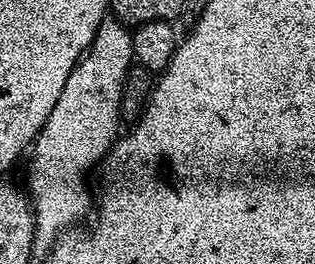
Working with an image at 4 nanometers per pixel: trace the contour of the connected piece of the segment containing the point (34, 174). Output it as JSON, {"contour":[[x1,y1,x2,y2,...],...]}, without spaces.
{"contour":[[116,19,102,21,88,51,77,60,71,75,67,75,67,87,63,87,55,107,51,107,51,115,47,115,47,123,43,123,41,134,31,146,33,158,29,161,27,196,33,207,35,241,38,246,52,246,60,234,81,223,85,216,86,218,90,216,91,201,89,205,89,189,85,186,85,173,91,172,96,165,98,168,104,162,105,154,113,148,113,142,119,136,117,123,122,120,121,96,125,77,134,64,132,41,132,32,122,22]]}

